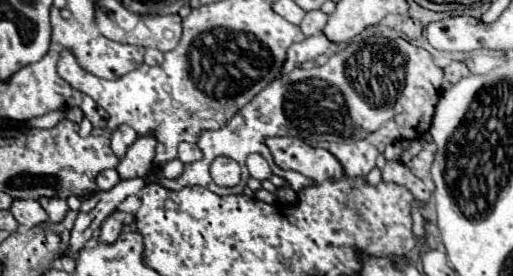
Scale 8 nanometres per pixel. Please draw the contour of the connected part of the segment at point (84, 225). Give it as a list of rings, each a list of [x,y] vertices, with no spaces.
[[[152,168],[148,176],[120,180],[114,188],[94,192],[88,198],[84,198],[80,214],[78,214],[74,230],[72,230],[72,236],[70,236],[70,248],[68,248],[68,252],[84,248],[84,244],[92,238],[94,228],[98,228],[116,210],[116,206],[124,198],[128,198],[130,194],[138,194],[138,190],[148,182],[148,178],[156,176],[156,174],[158,174],[158,170]]]

